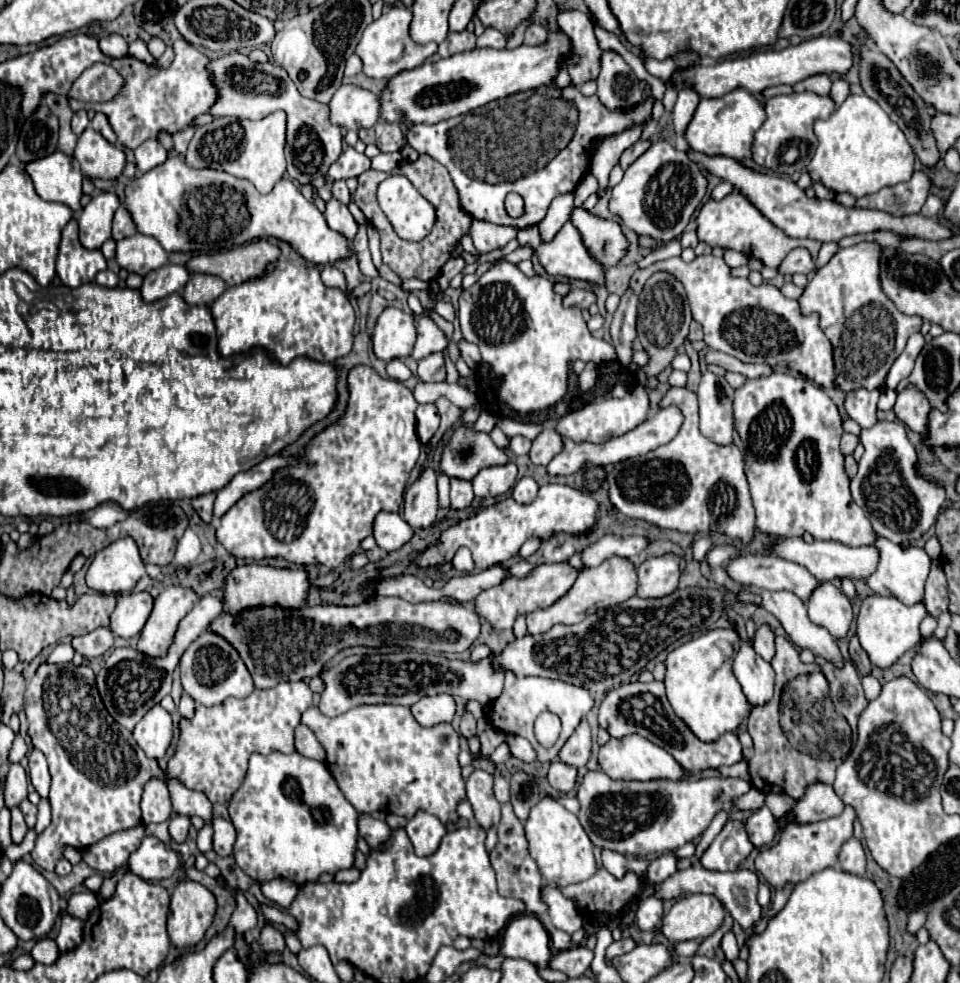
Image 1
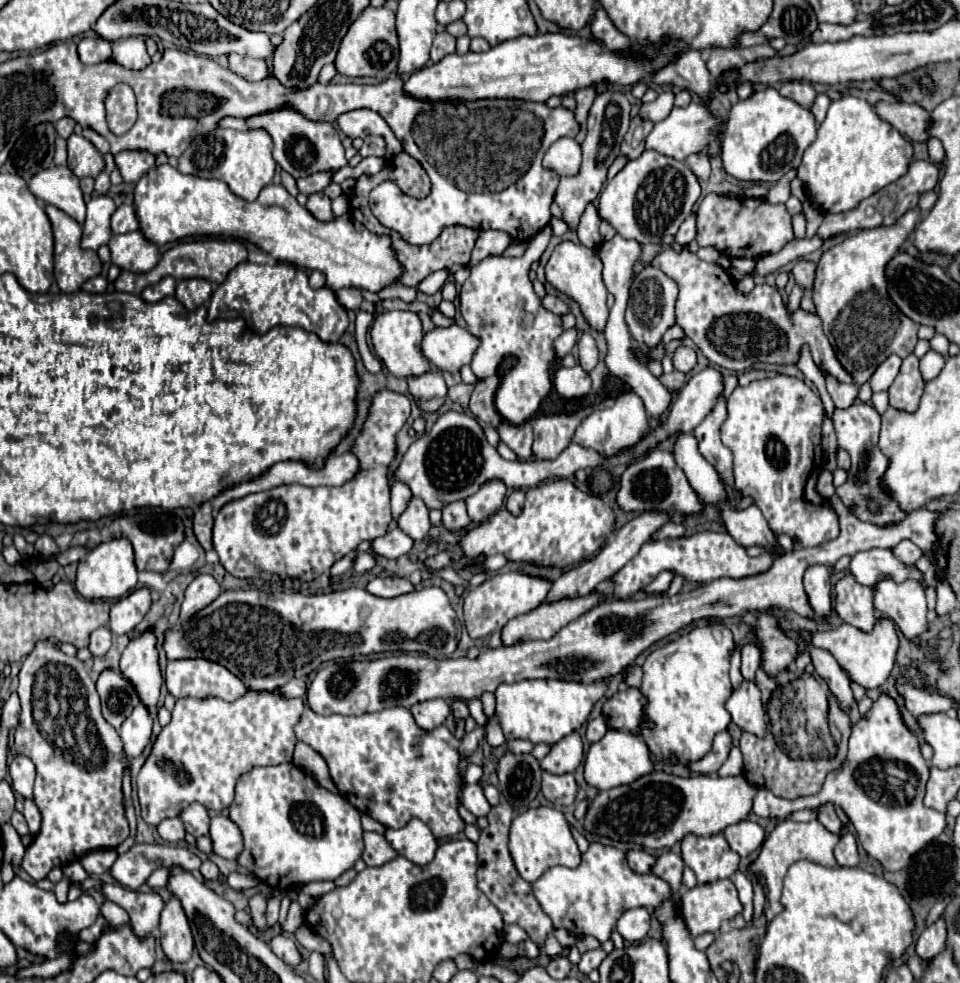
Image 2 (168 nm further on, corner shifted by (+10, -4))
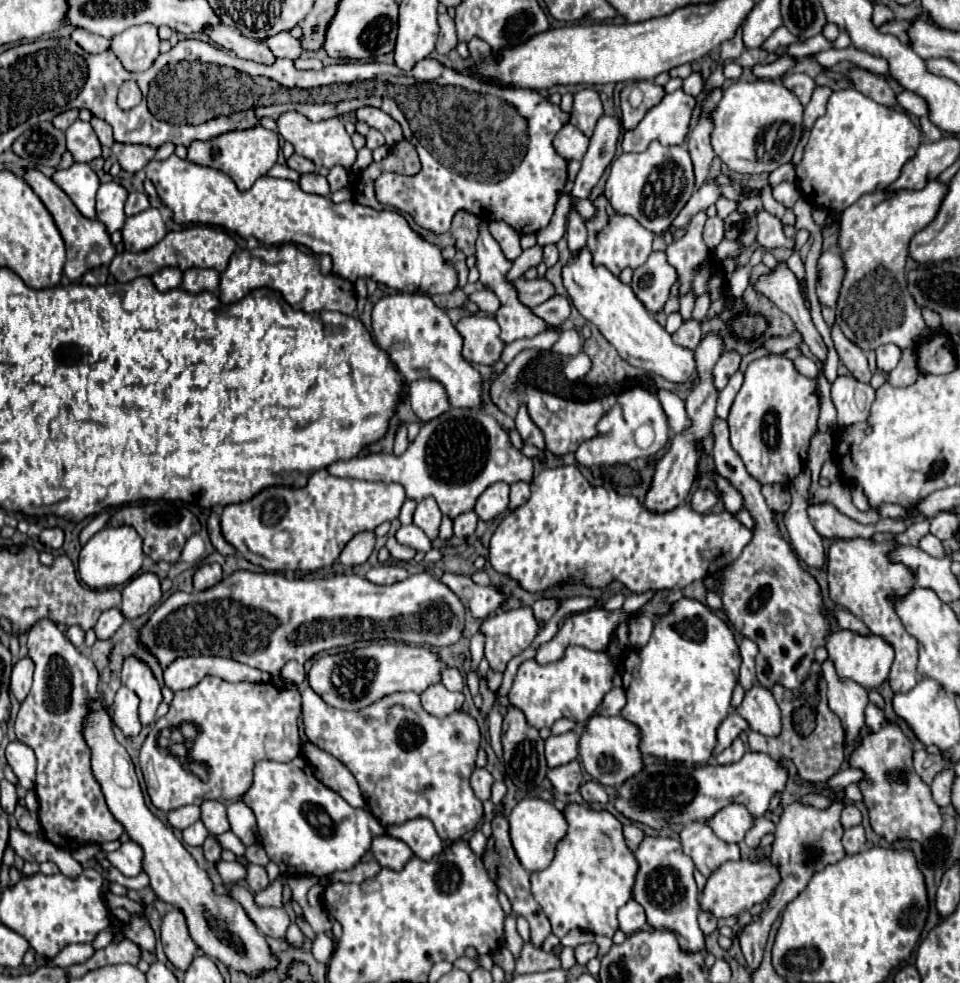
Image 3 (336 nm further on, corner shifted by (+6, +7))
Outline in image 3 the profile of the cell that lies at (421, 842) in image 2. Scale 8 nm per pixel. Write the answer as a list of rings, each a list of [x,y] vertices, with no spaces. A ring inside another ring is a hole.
[[[422,816],[416,820],[406,820],[404,824],[398,826],[388,826],[386,834],[406,842],[408,848],[414,852],[414,856],[422,860],[432,860],[444,848],[440,836],[434,830],[434,824]]]

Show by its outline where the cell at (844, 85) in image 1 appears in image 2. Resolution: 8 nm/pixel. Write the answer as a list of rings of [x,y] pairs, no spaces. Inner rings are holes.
[[[820,93],[820,95],[816,97],[816,101],[812,103],[810,111],[812,111],[812,115],[814,115],[814,121],[816,121],[818,125],[824,121],[824,117],[826,117],[826,111],[828,111],[828,105],[830,105],[830,99],[828,99],[828,95],[824,95],[824,93]]]

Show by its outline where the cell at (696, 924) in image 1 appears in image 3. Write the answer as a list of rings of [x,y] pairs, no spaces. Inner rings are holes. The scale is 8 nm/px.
[[[738,860],[738,862],[724,862],[712,876],[708,878],[704,890],[700,892],[700,908],[710,912],[716,918],[730,918],[738,916],[744,910],[750,910],[754,904],[764,902],[776,884],[780,882],[776,866],[770,860]]]

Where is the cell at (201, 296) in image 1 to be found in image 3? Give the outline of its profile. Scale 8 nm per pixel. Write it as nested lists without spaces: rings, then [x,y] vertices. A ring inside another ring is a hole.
[[[190,268],[184,272],[184,280],[182,280],[182,288],[198,294],[198,292],[214,292],[218,288],[218,280],[220,274],[212,268]]]

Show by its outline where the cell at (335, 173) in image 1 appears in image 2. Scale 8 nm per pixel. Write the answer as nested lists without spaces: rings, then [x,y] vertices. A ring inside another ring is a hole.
[[[312,173],[312,175],[308,175],[308,177],[296,179],[296,185],[298,185],[300,193],[312,195],[312,193],[324,191],[324,187],[328,187],[330,175],[332,175],[332,173]]]

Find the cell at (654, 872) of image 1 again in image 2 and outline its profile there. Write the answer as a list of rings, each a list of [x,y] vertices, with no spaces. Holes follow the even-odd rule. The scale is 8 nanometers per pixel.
[[[630,849],[630,851],[626,853],[626,857],[628,857],[628,865],[630,865],[632,871],[636,871],[636,873],[650,873],[652,863],[656,861],[650,853],[646,853],[646,851],[642,851],[642,849]]]

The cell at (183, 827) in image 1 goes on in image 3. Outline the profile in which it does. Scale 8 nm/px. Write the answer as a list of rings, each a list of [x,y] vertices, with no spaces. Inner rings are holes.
[[[180,806],[172,812],[168,812],[170,826],[180,828],[180,830],[192,826],[196,820],[200,820],[200,808],[198,806]]]

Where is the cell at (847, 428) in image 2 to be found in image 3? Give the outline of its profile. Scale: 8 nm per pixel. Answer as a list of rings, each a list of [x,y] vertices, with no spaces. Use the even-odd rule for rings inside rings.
[[[838,376],[832,384],[832,402],[838,410],[838,428],[848,428],[852,424],[868,420],[874,398],[876,390],[870,384]]]

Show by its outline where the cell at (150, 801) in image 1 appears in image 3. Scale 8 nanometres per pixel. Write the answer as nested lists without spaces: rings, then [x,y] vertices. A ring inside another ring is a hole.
[[[206,676],[194,688],[176,692],[168,714],[156,720],[154,728],[150,730],[140,750],[140,768],[152,804],[162,812],[170,812],[184,804],[200,804],[206,798],[226,802],[240,800],[252,782],[252,766],[256,762],[260,760],[290,762],[300,754],[298,716],[300,716],[300,692],[278,688],[272,682],[232,684],[216,676]]]

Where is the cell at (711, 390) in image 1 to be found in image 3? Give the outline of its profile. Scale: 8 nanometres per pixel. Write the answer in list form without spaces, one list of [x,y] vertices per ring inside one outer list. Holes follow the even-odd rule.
[[[718,418],[712,424],[714,436],[714,464],[716,470],[728,478],[744,496],[746,510],[756,520],[756,530],[752,542],[744,548],[740,558],[724,568],[724,580],[720,596],[724,600],[724,612],[734,624],[734,628],[758,644],[760,652],[756,656],[756,674],[758,682],[764,688],[782,684],[798,694],[802,680],[808,676],[814,650],[824,646],[824,638],[830,628],[826,622],[826,610],[822,606],[822,596],[814,576],[804,572],[792,554],[788,542],[780,536],[778,526],[774,524],[774,514],[768,510],[764,496],[760,492],[758,480],[754,480],[728,438],[728,422]]]

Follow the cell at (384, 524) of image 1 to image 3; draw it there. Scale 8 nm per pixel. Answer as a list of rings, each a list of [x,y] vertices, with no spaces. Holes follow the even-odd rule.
[[[408,524],[408,526],[400,526],[398,532],[396,532],[396,540],[404,546],[410,546],[414,550],[422,550],[422,552],[428,552],[432,548],[430,544],[430,538],[414,524]]]

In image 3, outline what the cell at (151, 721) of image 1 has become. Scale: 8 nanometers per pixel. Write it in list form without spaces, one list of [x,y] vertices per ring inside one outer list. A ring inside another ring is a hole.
[[[122,686],[116,692],[116,702],[114,702],[114,720],[120,726],[120,730],[124,732],[124,736],[138,736],[142,730],[142,724],[138,720],[138,696],[128,690],[126,686]]]

